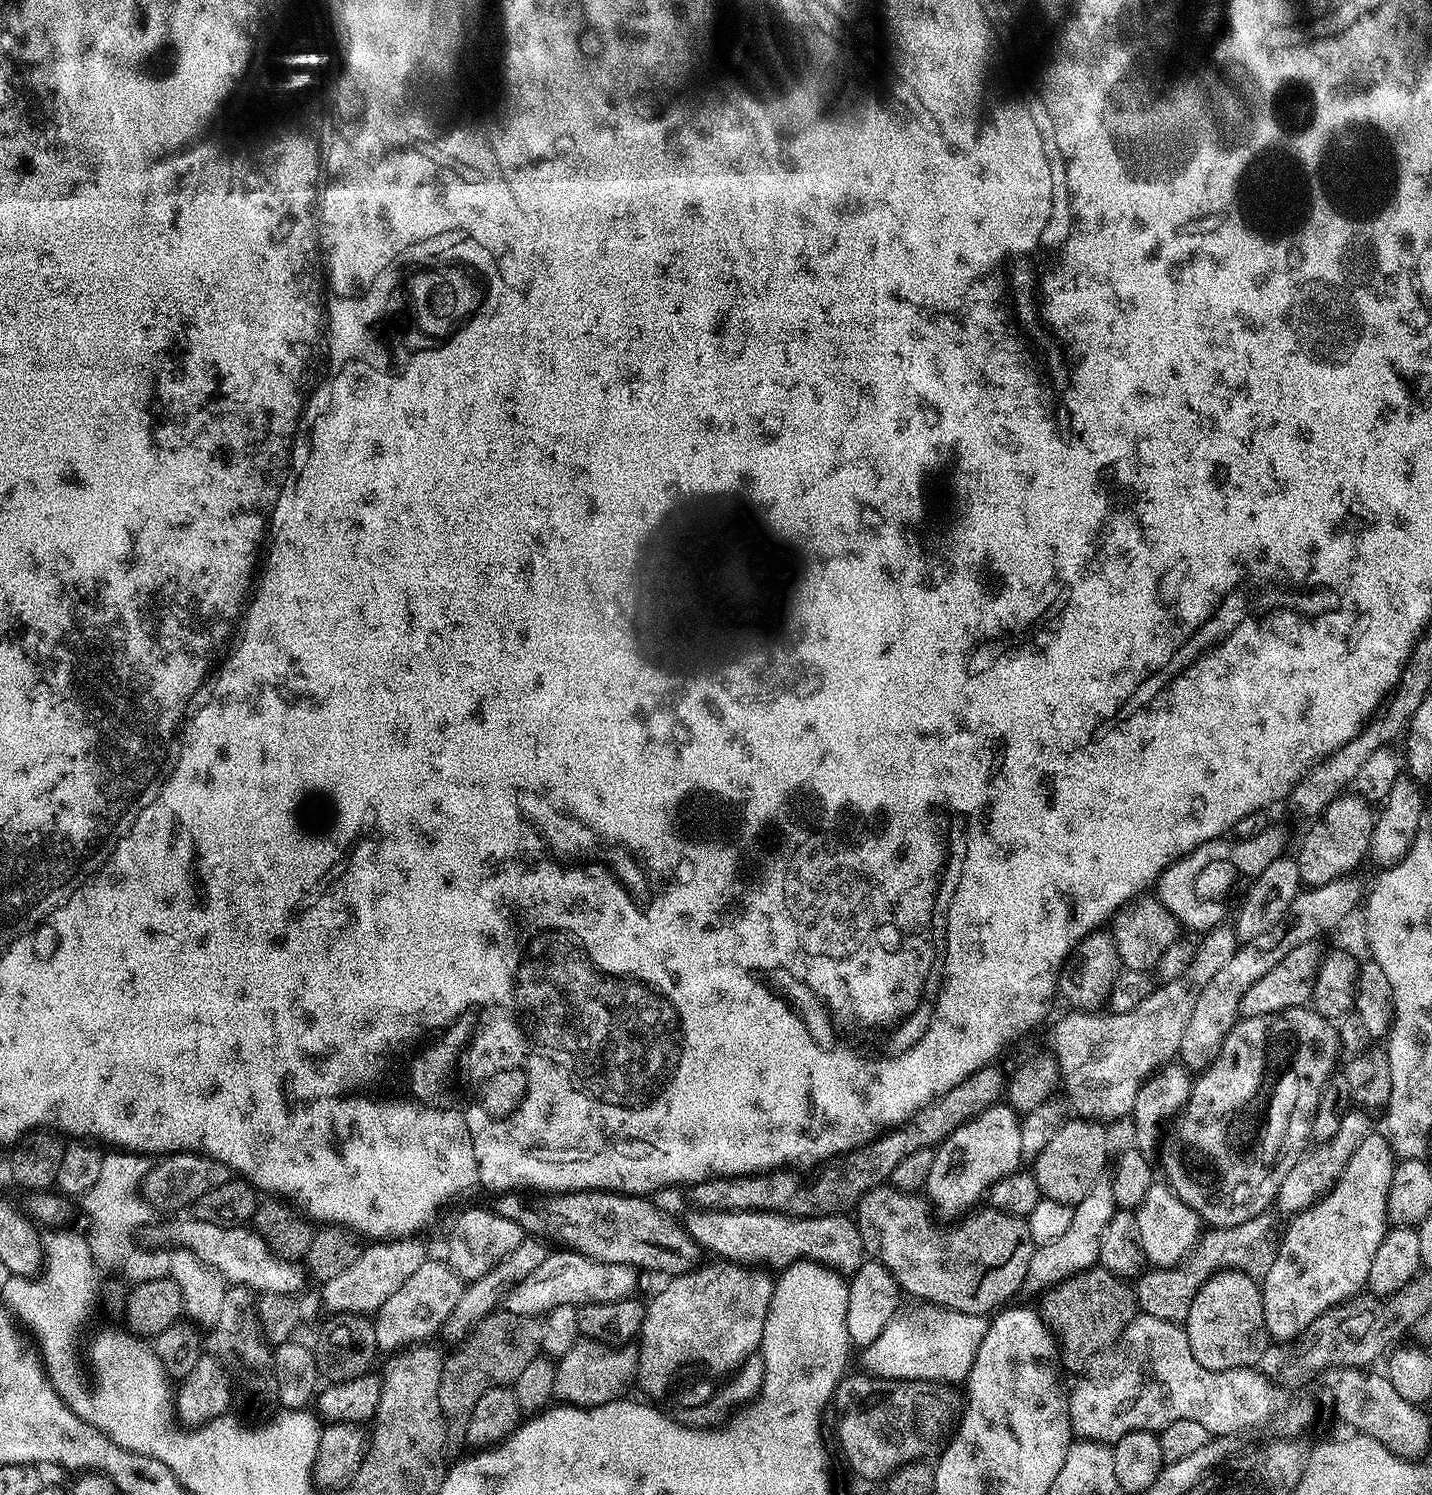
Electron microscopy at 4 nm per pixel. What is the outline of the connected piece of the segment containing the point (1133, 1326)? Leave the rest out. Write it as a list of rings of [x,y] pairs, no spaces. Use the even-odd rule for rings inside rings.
[[[1137,1314],[1136,1317],[1123,1328],[1123,1331],[1117,1335],[1114,1343],[1103,1351],[1097,1352],[1095,1356],[1087,1361],[1087,1364],[1088,1373],[1086,1373],[1073,1388],[1070,1388],[1070,1391],[1067,1393],[1068,1413],[1070,1414],[1072,1430],[1073,1433],[1082,1440],[1094,1440],[1111,1446],[1131,1432],[1156,1430],[1163,1425],[1169,1424],[1170,1422],[1178,1422],[1179,1420],[1193,1420],[1194,1422],[1199,1422],[1202,1426],[1206,1426],[1206,1430],[1213,1437],[1231,1437],[1233,1435],[1232,1432],[1240,1432],[1246,1428],[1252,1428],[1258,1425],[1262,1420],[1268,1419],[1276,1410],[1277,1391],[1273,1388],[1273,1385],[1268,1383],[1268,1380],[1265,1379],[1259,1370],[1256,1368],[1206,1370],[1206,1366],[1198,1366],[1198,1358],[1194,1358],[1194,1354],[1190,1350],[1190,1342],[1188,1341],[1188,1336],[1184,1333],[1183,1327],[1179,1324],[1162,1322],[1162,1318]]]

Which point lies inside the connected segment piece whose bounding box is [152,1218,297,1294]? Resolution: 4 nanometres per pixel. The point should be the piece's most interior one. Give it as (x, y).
(238, 1254)

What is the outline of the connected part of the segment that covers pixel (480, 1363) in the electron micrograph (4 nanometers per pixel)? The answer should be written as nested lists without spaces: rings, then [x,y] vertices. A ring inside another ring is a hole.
[[[507,1310],[491,1312],[472,1335],[455,1349],[456,1352],[444,1361],[442,1378],[438,1382],[438,1402],[448,1425],[447,1451],[465,1451],[466,1426],[478,1398],[491,1388],[503,1388],[516,1383],[518,1374],[529,1362],[541,1355],[543,1323],[537,1317],[514,1314]]]

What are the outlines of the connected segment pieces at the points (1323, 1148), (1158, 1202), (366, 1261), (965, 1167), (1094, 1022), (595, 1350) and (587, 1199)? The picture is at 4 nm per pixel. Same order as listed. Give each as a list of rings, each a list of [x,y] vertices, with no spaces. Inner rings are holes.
[[[1360,1110],[1345,1112],[1338,1126],[1338,1134],[1334,1134],[1334,1138],[1330,1138],[1327,1144],[1321,1144],[1305,1151],[1304,1155],[1298,1158],[1298,1162],[1290,1166],[1286,1178],[1282,1178],[1282,1186],[1278,1186],[1278,1194],[1274,1201],[1275,1211],[1288,1212],[1287,1214],[1304,1212],[1331,1190],[1336,1179],[1342,1174],[1346,1162],[1350,1162],[1350,1154],[1354,1154],[1362,1138],[1366,1138],[1369,1132],[1373,1131],[1374,1124],[1371,1124],[1364,1116],[1367,1115]]]
[[[1153,1182],[1146,1190],[1146,1198],[1135,1209],[1137,1220],[1136,1239],[1144,1254],[1144,1259],[1152,1268],[1173,1268],[1191,1252],[1202,1235],[1200,1215],[1164,1182]]]
[[[393,1238],[383,1242],[372,1242],[361,1251],[358,1258],[354,1258],[354,1263],[346,1266],[342,1274],[337,1274],[334,1278],[323,1281],[320,1296],[324,1299],[324,1304],[332,1314],[342,1312],[354,1312],[357,1314],[374,1314],[390,1298],[390,1294],[398,1291],[398,1286],[422,1266],[426,1259],[426,1252],[416,1238]]]
[[[1007,1103],[994,1104],[970,1122],[958,1126],[958,1130],[954,1130],[954,1134],[947,1136],[935,1149],[934,1166],[930,1166],[926,1196],[935,1215],[937,1212],[942,1219],[955,1221],[975,1209],[976,1192],[987,1193],[993,1184],[1008,1175],[1008,1160],[1019,1161],[1021,1148],[1018,1114]]]
[[[1217,926],[1203,933],[1194,958],[1184,973],[1153,987],[1152,993],[1138,1002],[1134,1010],[1126,1010],[1126,1014],[1111,1010],[1103,1014],[1068,1010],[1053,1026],[1050,1052],[1060,1068],[1063,1091],[1068,1091],[1081,1117],[1109,1122],[1131,1113],[1134,1098],[1144,1081],[1157,1068],[1177,1059],[1182,1030],[1186,1030],[1190,1014],[1194,1014],[1200,991],[1214,974],[1218,974],[1218,970],[1222,970],[1222,966],[1226,966],[1226,962],[1230,962],[1230,958],[1234,958],[1237,947],[1235,931],[1228,929],[1227,932],[1224,926]]]
[[[577,1340],[575,1346],[559,1357],[554,1374],[553,1397],[565,1405],[577,1408],[602,1406],[621,1399],[636,1380],[637,1349],[632,1346],[613,1346],[597,1340]]]
[[[513,1190],[499,1193],[495,1200],[494,1211],[502,1218],[510,1218],[510,1222],[518,1222],[529,1237],[556,1243],[598,1262],[630,1264],[637,1270],[649,1268],[652,1272],[665,1272],[665,1277],[671,1278],[691,1272],[702,1260],[702,1248],[687,1227],[642,1196],[599,1190],[532,1195]]]

